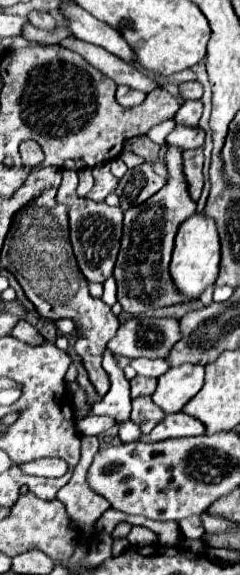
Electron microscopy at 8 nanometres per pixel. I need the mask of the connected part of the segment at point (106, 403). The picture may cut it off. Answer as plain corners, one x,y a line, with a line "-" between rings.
109,349
103,351
103,369
107,371
111,379
109,393
91,407
90,413
95,415
111,415
117,423
123,423
129,419
131,413
131,395
129,395
129,381
123,375
123,369
119,369
113,353

